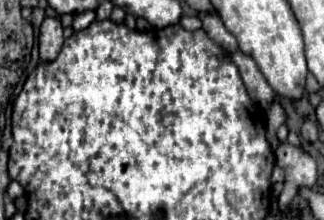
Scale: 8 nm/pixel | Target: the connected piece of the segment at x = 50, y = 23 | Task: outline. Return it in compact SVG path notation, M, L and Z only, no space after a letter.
M46 17L42 27L40 27L40 59L42 61L52 61L60 53L60 47L64 43L62 35L62 25L60 17Z

